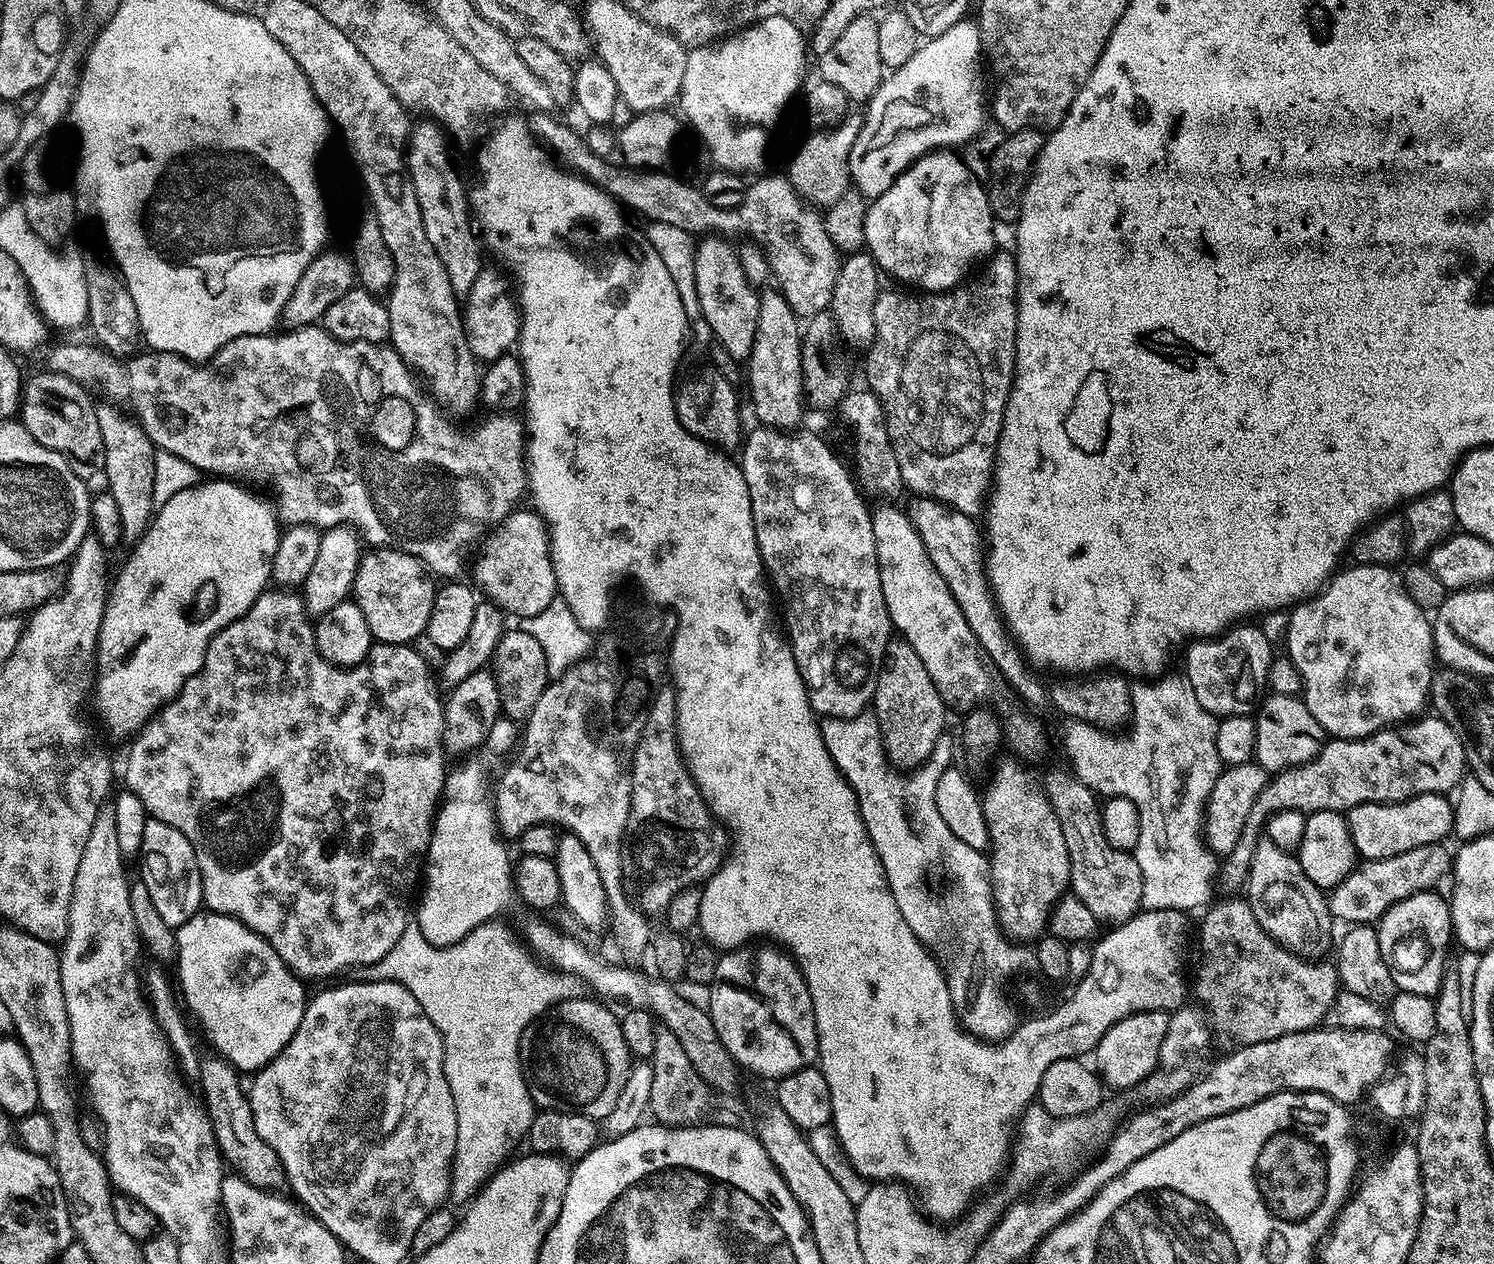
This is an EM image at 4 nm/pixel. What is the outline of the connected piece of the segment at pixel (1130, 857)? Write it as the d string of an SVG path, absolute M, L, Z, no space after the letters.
M1061 815L1062 834L1066 834L1066 850L1070 854L1071 895L1082 898L1082 902L1094 914L1097 922L1108 923L1108 926L1124 924L1131 916L1135 916L1142 908L1142 870L1138 870L1138 862L1132 852L1114 850L1104 841L1102 822L1099 815L1067 816Z

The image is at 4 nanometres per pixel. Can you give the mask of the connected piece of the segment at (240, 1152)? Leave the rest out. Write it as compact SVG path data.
M222 1058L205 1059L200 1066L198 1086L202 1090L202 1108L212 1123L212 1133L216 1144L220 1148L221 1157L233 1168L237 1175L256 1185L259 1188L274 1188L278 1183L283 1183L283 1168L281 1160L271 1150L268 1142L263 1140L254 1126L254 1114L252 1113L252 1101L240 1089L241 1077L237 1069L233 1068Z

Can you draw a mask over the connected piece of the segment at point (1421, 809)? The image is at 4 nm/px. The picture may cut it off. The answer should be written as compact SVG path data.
M1438 792L1400 800L1397 804L1354 806L1347 812L1346 819L1357 857L1364 860L1394 858L1394 854L1406 854L1406 850L1418 850L1418 846L1447 841L1452 832L1453 807L1453 801Z

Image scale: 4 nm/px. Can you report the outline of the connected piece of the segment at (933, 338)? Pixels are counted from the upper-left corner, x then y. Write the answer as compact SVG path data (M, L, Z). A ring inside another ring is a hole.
M997 251L987 261L988 269L984 272L984 280L973 286L972 292L967 292L964 286L955 287L950 294L914 294L907 296L904 292L881 291L874 302L874 326L876 327L876 340L871 348L867 349L868 361L864 364L864 372L868 375L867 387L880 400L884 407L884 418L888 422L890 442L894 446L894 458L898 458L898 470L902 470L905 489L910 493L917 492L917 497L925 500L936 500L954 512L976 518L985 511L986 501L990 496L990 489L994 483L996 470L996 447L1002 434L1002 422L1008 395L1012 389L1012 379L1016 377L1016 283L1020 275L1016 272L1016 257L1011 251Z

